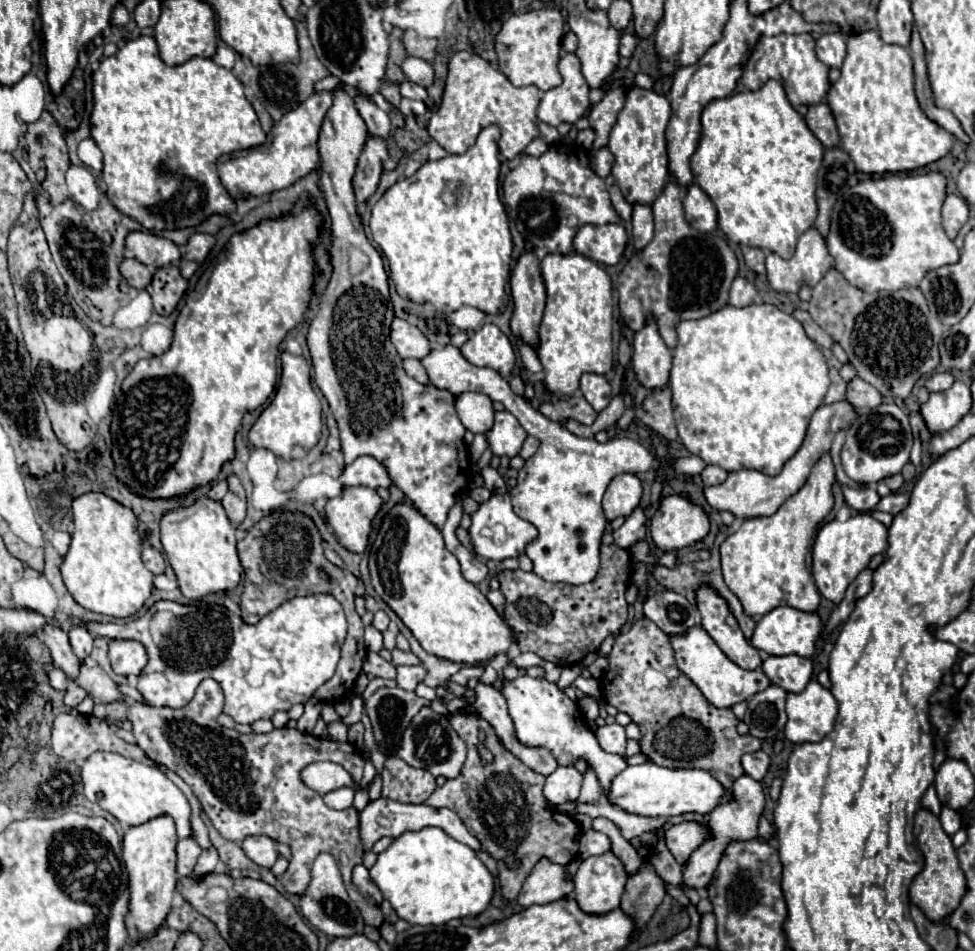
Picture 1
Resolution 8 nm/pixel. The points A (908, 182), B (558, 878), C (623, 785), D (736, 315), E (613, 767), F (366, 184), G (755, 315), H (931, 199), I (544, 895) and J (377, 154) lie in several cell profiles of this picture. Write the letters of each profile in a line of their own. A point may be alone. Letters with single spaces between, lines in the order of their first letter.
A H
B I
C
D G
E
F J

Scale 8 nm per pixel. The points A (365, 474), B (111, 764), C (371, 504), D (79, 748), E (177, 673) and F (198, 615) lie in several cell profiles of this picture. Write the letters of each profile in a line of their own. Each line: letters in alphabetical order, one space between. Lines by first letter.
A
B
C
D
E F

